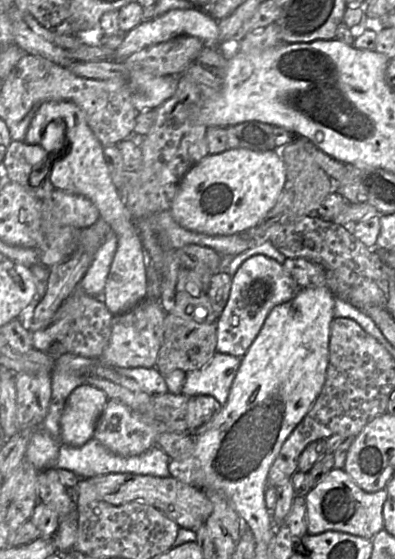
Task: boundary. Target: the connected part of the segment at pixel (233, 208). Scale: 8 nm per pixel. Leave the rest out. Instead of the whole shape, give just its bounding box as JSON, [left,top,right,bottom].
[171,149,286,235]

